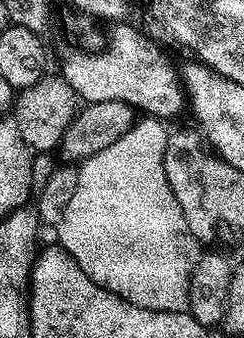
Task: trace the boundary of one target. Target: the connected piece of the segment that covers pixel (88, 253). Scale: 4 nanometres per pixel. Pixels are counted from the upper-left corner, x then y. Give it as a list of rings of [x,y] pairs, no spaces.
[[[154,118],[140,119],[117,142],[105,146],[97,154],[88,156],[78,165],[77,190],[65,206],[63,221],[55,232],[58,243],[89,274],[99,288],[109,290],[133,306],[162,312],[186,312],[189,302],[189,282],[201,255],[201,241],[189,230],[185,214],[165,178],[165,146],[168,125]]]

